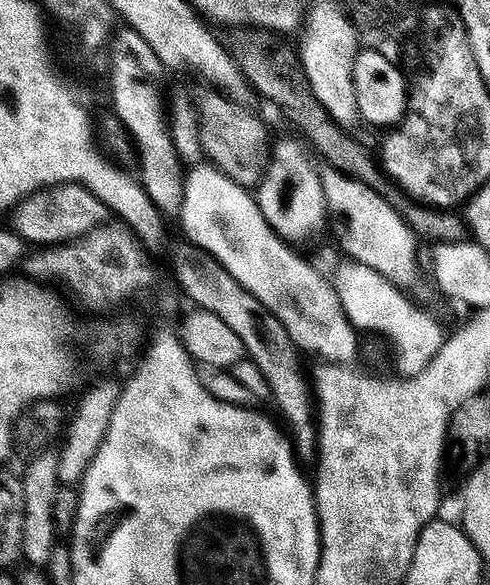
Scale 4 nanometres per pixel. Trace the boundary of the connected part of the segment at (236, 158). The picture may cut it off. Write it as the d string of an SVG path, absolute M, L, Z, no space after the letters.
M206 91L196 96L203 157L240 187L257 189L270 162L272 135L266 129L265 122L253 112L253 107L234 101L223 91Z

